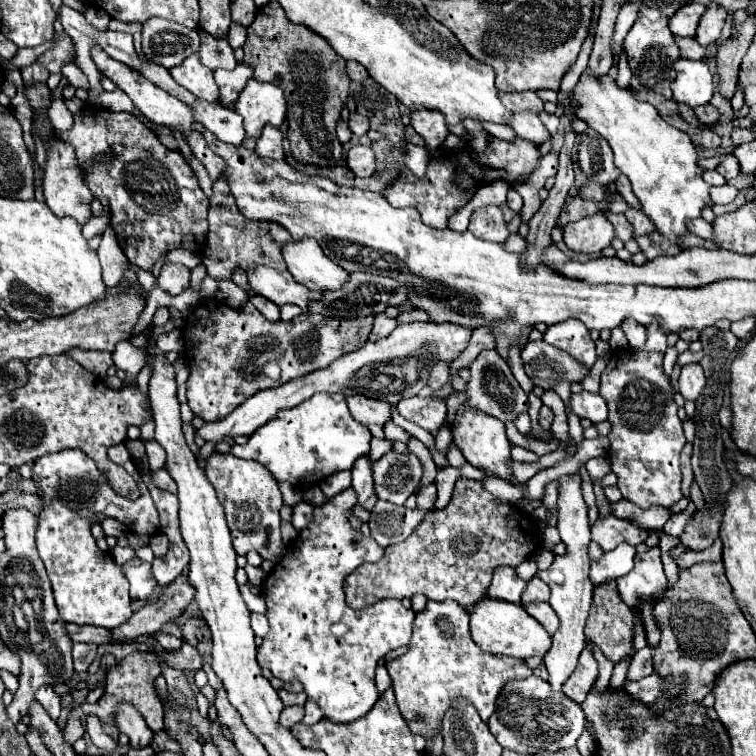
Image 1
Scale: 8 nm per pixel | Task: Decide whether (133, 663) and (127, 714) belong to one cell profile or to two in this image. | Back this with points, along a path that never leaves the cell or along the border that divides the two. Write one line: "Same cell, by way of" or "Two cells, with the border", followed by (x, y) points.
Two cells, with the border (117, 727), (118, 704), (130, 703), (140, 711), (146, 724), (153, 730), (153, 733)

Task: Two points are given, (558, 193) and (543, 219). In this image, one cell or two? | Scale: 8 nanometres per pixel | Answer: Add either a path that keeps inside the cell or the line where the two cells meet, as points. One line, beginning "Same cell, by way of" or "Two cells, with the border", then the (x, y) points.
Same cell, by way of (553, 207)

